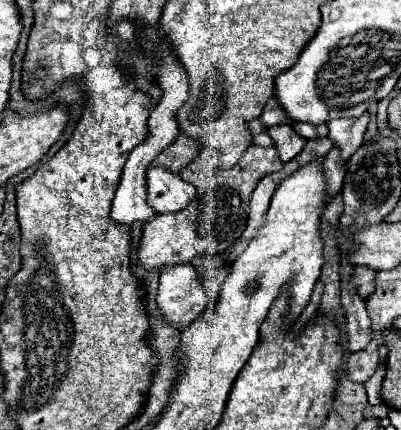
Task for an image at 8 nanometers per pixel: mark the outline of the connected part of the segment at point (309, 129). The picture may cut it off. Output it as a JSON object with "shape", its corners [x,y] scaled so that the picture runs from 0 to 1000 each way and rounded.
{"shape":[[[736,286],[731,300],[736,300],[751,319],[761,319],[761,323],[796,323],[791,295],[786,295],[781,286]]]}

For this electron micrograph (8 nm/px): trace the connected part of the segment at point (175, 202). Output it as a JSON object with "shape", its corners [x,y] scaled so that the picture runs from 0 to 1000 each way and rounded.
{"shape":[[[411,388],[367,393],[367,472],[392,495],[436,495],[461,486],[486,453],[486,435]]]}

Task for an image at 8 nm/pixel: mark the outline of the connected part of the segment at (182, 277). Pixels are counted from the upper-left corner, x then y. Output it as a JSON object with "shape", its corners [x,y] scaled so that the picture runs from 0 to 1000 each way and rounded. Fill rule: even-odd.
{"shape":[[[476,612],[416,616],[401,630],[392,709],[411,747],[436,760],[466,760],[506,728],[516,686]]]}

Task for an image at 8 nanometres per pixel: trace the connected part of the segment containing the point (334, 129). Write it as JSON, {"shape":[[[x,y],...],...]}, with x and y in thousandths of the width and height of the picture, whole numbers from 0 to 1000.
{"shape":[[[905,263],[900,272],[880,277],[830,277],[815,286],[820,319],[850,347],[855,374],[865,374],[905,333],[915,286],[920,286],[920,263]]]}

